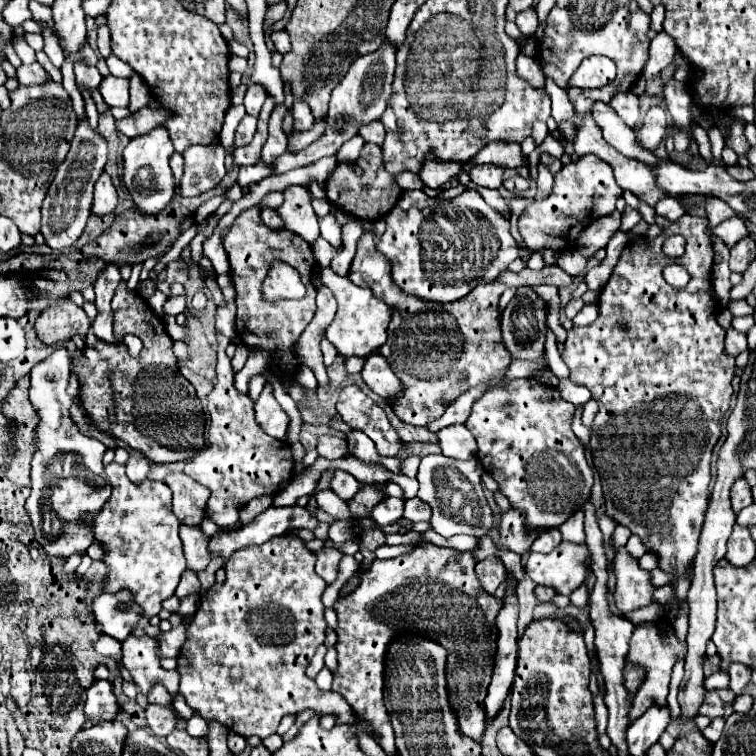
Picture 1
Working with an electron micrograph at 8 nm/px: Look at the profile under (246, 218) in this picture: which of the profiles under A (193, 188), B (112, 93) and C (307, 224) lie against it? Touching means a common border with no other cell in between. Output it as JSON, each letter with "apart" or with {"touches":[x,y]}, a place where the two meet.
{"A":"apart","B":"apart","C":{"touches":[297,234]}}

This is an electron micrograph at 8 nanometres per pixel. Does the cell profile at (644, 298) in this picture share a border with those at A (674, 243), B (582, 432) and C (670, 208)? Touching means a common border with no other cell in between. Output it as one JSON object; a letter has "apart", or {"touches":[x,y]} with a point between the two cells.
{"A":{"touches":[677,256]},"B":{"touches":[589,436]},"C":{"touches":[677,218]}}

